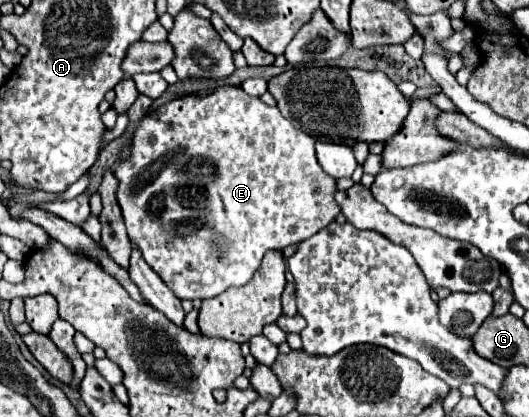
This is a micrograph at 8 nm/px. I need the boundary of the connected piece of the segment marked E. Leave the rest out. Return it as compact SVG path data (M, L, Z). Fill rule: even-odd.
M221 86L217 92L199 98L199 96L181 96L175 98L157 110L149 112L139 128L135 130L135 140L133 140L133 152L131 158L117 164L115 176L119 178L119 190L117 190L117 200L123 210L123 220L127 226L127 234L133 244L139 246L145 262L165 280L165 284L175 292L177 298L181 300L205 300L223 294L227 288L233 286L245 286L253 272L257 272L263 256L267 250L283 250L285 246L299 244L325 228L327 224L335 222L337 214L341 208L335 204L335 192L337 184L333 176L327 176L315 158L315 140L307 136L303 130L295 128L287 118L281 116L279 108L271 108L263 104L259 98L245 94L241 86Z

